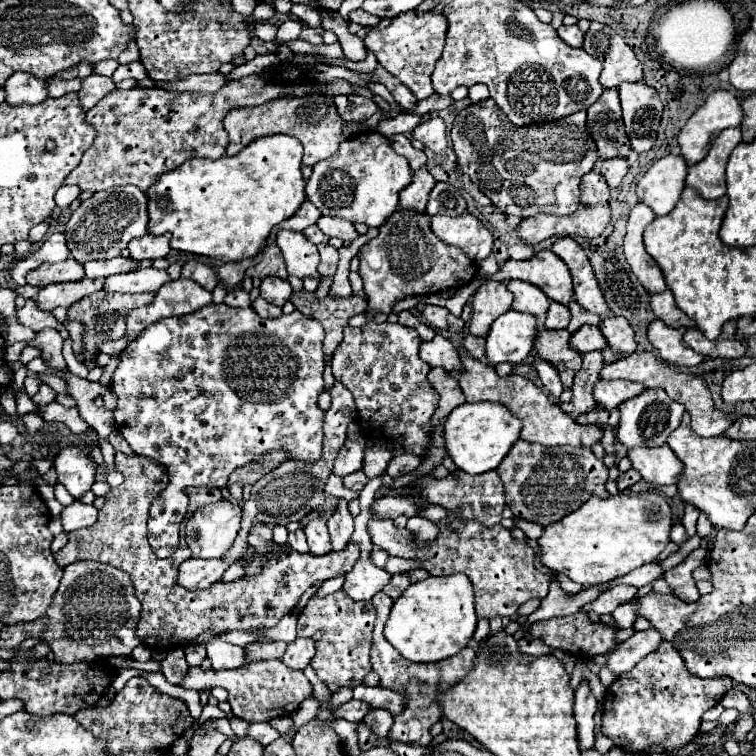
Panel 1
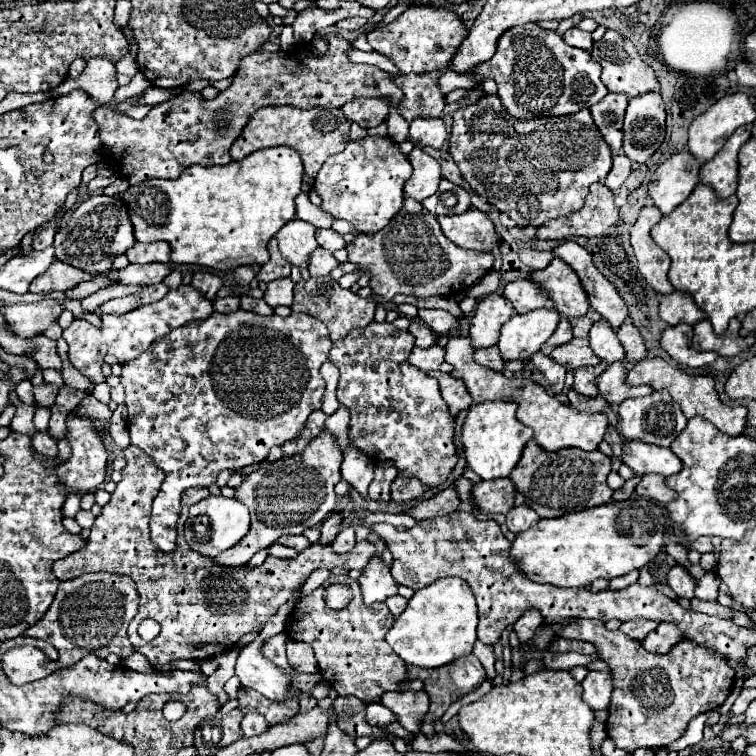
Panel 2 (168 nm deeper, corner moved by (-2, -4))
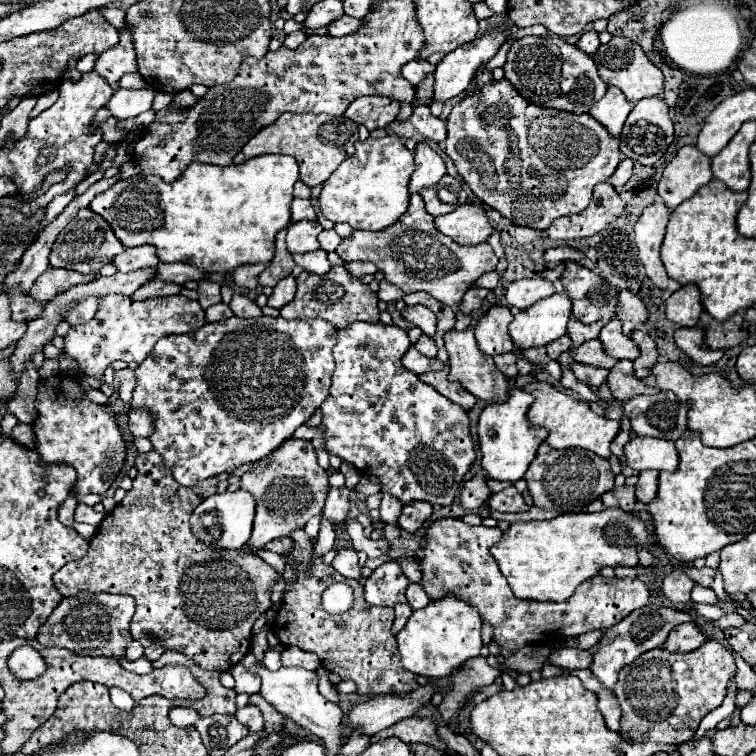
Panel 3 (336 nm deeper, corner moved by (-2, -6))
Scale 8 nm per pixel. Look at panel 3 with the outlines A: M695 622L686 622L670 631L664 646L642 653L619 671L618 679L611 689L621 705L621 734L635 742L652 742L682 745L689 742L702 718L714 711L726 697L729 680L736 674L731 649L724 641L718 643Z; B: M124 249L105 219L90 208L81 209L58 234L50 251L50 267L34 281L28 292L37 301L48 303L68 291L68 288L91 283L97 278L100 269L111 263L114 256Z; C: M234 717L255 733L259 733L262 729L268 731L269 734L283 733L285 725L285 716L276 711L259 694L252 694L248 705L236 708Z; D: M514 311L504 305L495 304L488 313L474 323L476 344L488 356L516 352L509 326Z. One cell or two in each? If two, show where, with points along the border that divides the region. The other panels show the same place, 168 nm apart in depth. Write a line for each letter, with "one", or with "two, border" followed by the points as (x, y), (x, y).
A: two, border (710, 637), (699, 647), (688, 652), (671, 651), (662, 646)
B: two, border (50, 266), (68, 268), (83, 273), (94, 272), (97, 275)
C: two, border (249, 704), (254, 704), (259, 709), (265, 728)
D: one

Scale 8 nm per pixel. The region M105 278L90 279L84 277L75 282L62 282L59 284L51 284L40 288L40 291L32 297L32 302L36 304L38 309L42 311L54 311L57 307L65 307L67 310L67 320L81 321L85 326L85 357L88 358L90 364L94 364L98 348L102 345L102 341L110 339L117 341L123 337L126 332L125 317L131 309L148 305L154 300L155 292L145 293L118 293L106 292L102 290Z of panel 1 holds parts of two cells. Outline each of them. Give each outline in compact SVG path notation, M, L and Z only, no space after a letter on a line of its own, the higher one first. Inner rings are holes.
M84 277L75 282L62 282L40 288L40 291L32 297L32 302L42 311L54 311L57 307L72 307L80 299L102 290L105 278L90 279Z
M104 290L95 291L86 297L74 303L72 307L67 310L67 320L81 321L85 326L85 357L88 358L90 364L94 364L97 355L99 355L98 348L102 345L102 341L110 339L117 341L123 337L126 332L125 317L131 309L148 305L154 300L155 292L145 293L118 293L106 292Z

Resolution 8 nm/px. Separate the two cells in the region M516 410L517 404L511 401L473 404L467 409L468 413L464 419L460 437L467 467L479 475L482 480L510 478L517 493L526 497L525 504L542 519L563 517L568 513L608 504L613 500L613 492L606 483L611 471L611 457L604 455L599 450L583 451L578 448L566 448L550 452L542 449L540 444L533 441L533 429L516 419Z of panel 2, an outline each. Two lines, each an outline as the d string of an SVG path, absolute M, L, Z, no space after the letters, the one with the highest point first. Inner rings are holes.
M495 401L473 404L467 409L462 425L460 441L464 447L467 467L482 480L509 478L515 469L522 450L528 441L533 440L533 429L516 419L517 404L511 401Z
M531 440L526 443L509 478L514 483L517 493L526 497L525 504L539 517L542 519L563 517L568 513L595 508L613 500L613 492L606 483L611 471L610 460L611 457L599 450L583 451L578 448L566 448L550 452Z

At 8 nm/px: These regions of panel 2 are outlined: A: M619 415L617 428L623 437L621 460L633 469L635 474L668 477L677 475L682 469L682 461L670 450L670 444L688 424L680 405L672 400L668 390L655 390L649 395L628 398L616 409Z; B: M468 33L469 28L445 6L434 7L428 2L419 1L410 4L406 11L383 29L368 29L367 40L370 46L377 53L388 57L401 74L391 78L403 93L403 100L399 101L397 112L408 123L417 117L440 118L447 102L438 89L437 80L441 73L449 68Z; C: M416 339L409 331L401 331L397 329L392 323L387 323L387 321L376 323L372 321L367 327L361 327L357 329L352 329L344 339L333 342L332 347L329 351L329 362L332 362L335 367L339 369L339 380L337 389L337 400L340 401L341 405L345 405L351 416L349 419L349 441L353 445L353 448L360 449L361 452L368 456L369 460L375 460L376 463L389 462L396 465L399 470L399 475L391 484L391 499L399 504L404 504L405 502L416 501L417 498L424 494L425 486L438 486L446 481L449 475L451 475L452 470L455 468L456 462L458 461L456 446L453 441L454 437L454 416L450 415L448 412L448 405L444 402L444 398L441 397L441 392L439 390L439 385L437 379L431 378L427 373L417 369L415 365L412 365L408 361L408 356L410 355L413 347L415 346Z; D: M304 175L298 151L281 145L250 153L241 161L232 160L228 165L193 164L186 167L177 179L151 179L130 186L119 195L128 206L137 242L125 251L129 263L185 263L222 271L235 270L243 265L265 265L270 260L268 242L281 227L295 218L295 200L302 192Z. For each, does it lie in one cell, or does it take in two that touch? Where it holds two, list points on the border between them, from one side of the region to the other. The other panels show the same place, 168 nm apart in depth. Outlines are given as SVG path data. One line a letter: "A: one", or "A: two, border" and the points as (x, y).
A: two, border (623, 440), (642, 440), (669, 448)
B: two, border (441, 72), (435, 70), (419, 74), (401, 74)
C: two, border (399, 474), (413, 475), (424, 486)
D: two, border (137, 242), (164, 240), (169, 245), (169, 259), (171, 261)

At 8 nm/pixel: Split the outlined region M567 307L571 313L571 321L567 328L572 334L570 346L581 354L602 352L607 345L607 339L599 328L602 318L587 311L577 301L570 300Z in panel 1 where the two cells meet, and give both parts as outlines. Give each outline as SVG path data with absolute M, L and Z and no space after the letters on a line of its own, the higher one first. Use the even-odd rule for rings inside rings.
M570 300L567 307L571 313L571 321L567 331L570 331L571 334L576 333L576 330L581 329L583 325L599 325L601 323L602 318L599 315L590 313L577 301Z
M583 325L570 338L570 346L581 354L594 351L602 352L606 345L607 339L604 337L599 325Z

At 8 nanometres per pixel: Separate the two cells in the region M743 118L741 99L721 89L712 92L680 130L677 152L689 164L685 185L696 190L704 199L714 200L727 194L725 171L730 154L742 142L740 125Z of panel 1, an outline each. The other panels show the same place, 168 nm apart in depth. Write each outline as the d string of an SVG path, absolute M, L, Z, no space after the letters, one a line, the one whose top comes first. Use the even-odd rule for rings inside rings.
M725 89L712 92L712 94L706 98L704 104L688 119L684 128L680 130L677 137L677 143L679 144L677 152L684 156L684 159L686 159L689 165L699 163L702 161L702 158L708 155L714 138L716 138L721 131L724 131L724 129L739 127L743 118L744 112L741 107L741 99Z
M741 128L724 129L714 138L708 155L699 163L689 165L685 185L704 199L714 200L727 194L726 167L732 151L742 142Z

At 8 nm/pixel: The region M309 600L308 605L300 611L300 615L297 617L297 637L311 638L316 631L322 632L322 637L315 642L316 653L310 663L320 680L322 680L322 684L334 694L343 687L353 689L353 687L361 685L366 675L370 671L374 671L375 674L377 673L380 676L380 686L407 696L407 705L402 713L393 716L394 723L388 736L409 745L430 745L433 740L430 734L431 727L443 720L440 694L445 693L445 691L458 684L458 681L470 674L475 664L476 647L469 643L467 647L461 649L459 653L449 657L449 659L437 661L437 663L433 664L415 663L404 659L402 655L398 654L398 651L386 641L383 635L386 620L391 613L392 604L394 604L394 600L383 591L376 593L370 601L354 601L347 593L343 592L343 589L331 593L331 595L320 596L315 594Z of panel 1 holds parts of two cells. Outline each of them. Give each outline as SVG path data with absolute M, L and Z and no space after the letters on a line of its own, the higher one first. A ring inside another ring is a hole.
M343 589L331 593L331 595L317 595L315 594L309 599L300 615L297 617L297 637L311 638L316 631L322 632L322 637L315 642L316 653L310 665L316 671L316 674L322 680L332 694L336 693L339 689L347 687L353 689L362 684L363 679L373 671L370 652L373 643L373 632L377 620L376 609L370 601L354 601L349 595L343 592Z
M379 591L379 593L374 595L372 603L377 614L370 652L373 671L380 676L380 686L398 691L398 693L407 696L407 705L402 710L402 713L393 716L394 723L388 736L395 740L406 742L409 745L428 746L433 740L430 734L431 727L443 720L440 694L445 693L445 691L458 684L458 681L470 674L475 664L476 647L469 643L467 647L461 649L456 655L433 664L419 664L408 661L398 654L398 651L386 641L383 635L383 629L391 613L394 600L383 591Z

